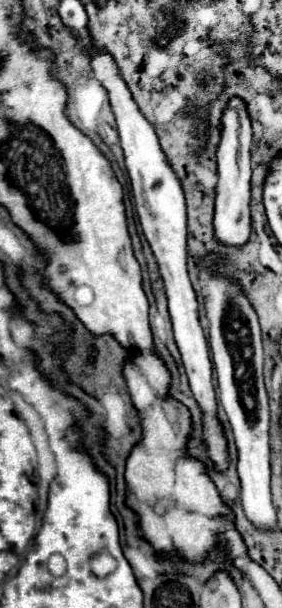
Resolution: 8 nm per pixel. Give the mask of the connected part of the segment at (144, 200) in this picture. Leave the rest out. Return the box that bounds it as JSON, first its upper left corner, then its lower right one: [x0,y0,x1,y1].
[92,50,228,470]

